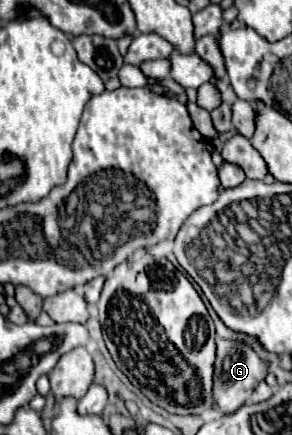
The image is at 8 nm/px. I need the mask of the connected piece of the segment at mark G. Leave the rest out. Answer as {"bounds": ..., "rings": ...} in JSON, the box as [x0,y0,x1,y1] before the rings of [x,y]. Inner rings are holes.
{"bounds":[214,339,268,411],"rings":[[[216,339],[218,345],[218,357],[216,357],[216,371],[214,371],[214,401],[216,407],[222,411],[234,411],[240,405],[244,405],[256,385],[264,381],[264,375],[268,373],[268,363],[258,357],[258,353],[242,341],[232,341],[232,339]]]}

